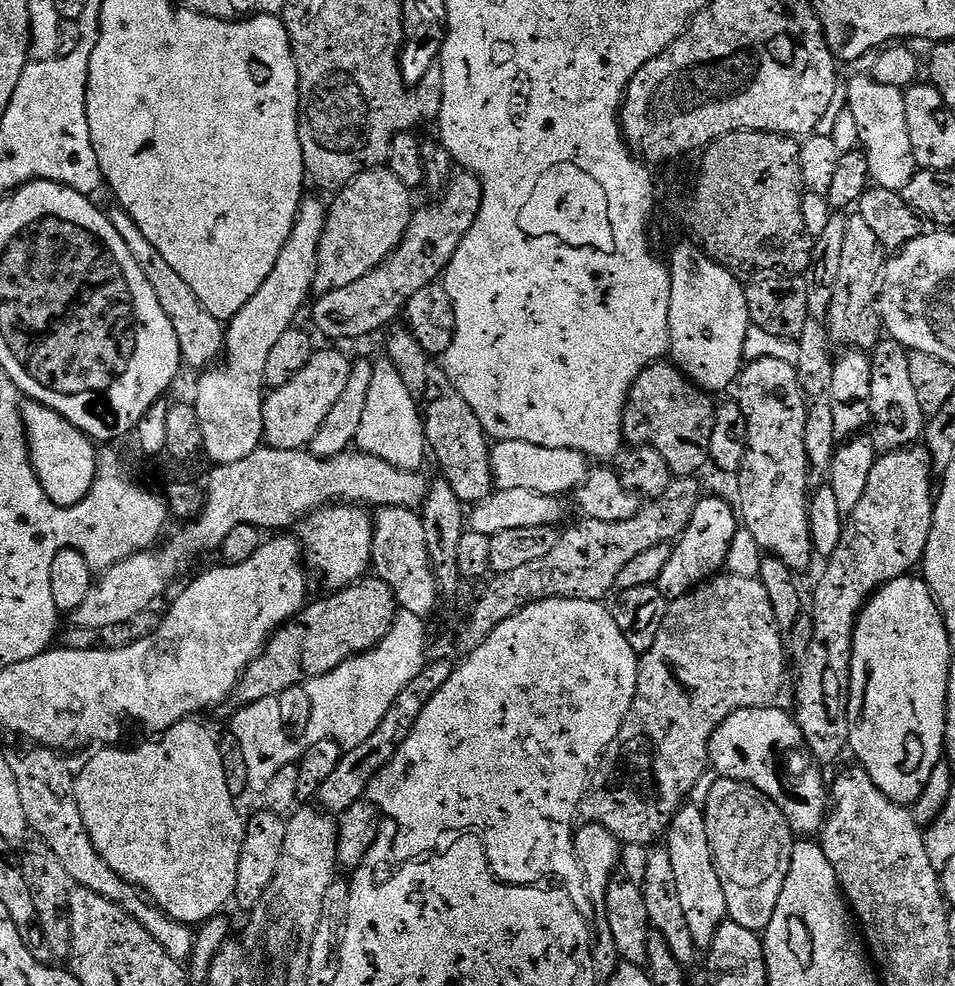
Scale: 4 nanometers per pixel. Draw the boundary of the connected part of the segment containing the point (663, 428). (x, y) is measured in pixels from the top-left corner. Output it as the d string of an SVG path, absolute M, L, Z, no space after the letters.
M657 361L634 382L624 407L624 438L629 445L645 444L658 450L675 477L693 477L709 463L715 401L674 364Z

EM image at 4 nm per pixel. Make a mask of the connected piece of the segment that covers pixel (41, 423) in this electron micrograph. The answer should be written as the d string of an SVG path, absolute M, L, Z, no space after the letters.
M25 401L21 405L21 412L31 462L44 493L59 508L72 508L80 504L96 480L98 450L95 443L56 411L41 403Z

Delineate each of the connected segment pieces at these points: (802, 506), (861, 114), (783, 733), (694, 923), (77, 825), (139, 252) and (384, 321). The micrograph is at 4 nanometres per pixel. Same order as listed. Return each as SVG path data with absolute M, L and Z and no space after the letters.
M758 358L745 363L739 377L738 401L742 414L745 415L748 431L748 449L742 462L738 479L740 479L740 504L738 516L743 527L754 534L758 546L767 555L777 556L790 570L803 574L812 564L814 549L812 535L808 525L808 506L810 487L808 488L808 455L806 454L806 414L808 403L804 401L802 386L798 382L796 366L790 362L780 362L778 358Z
M871 75L856 76L848 84L846 109L854 114L854 123L860 135L859 147L870 164L870 180L877 188L903 193L918 170L914 150L910 150L910 130L906 130L906 102L901 89L882 86Z
M776 707L740 708L734 714L730 714L730 718L722 721L708 740L708 762L711 771L717 777L737 780L743 784L753 784L763 796L770 798L770 802L778 806L778 810L792 827L793 833L816 834L823 829L824 818L830 807L830 792L826 787L826 780L824 784L823 774L819 772L821 769L815 763L807 759L804 761L800 757L799 748L803 749L805 743L795 719L789 713L787 716L782 709Z
M685 802L676 811L666 833L666 847L670 863L674 866L674 883L678 886L678 899L682 905L682 914L686 917L686 926L690 929L690 938L694 938L697 949L707 949L719 928L728 920L728 911L726 894L722 894L722 882L712 857L710 838L706 834L706 818L701 805Z
M32 746L27 750L29 752L9 751L8 761L10 762L10 770L14 770L14 779L18 782L18 795L22 797L22 807L26 813L29 829L35 835L40 836L42 842L46 842L46 846L50 846L50 850L54 850L54 855L58 858L58 862L62 862L66 874L70 874L73 885L86 890L94 890L94 894L102 894L102 898L110 898L110 902L122 906L134 919L142 922L142 926L146 926L146 930L150 930L150 934L158 942L158 946L162 946L162 950L166 950L166 954L170 954L170 958L181 962L191 960L196 941L195 931L189 925L167 916L162 909L143 895L139 888L134 887L133 884L127 884L122 878L118 878L118 874L114 874L114 870L110 870L110 866L106 866L106 862L102 862L98 850L94 850L94 846L90 842L90 834L84 832L82 814L78 810L74 772L73 769L68 769L67 762L60 757L63 755L57 754L53 749L39 746Z
M119 206L113 209L110 212L110 219L114 230L122 234L122 242L130 246L130 254L134 254L134 262L142 266L142 274L146 274L150 286L154 286L154 294L158 294L158 302L162 302L162 310L166 310L166 316L173 323L183 361L194 368L200 368L199 370L213 365L221 357L224 349L226 330L223 323L214 318L214 314L210 314L210 310L206 310L206 306L202 306L198 298L194 298L194 290L190 290L190 286L186 286L186 282L182 282L182 278L178 278L178 274L170 270L166 258L162 258L162 254L158 254L158 250L154 250L154 246L146 242L146 234L138 230L130 214L126 214Z
M457 171L443 192L433 200L436 200L433 204L413 211L402 242L377 268L370 270L366 278L358 278L358 282L350 282L350 286L325 292L317 299L320 301L316 305L311 305L312 320L322 335L332 340L360 340L371 332L387 329L401 319L404 307L418 290L443 277L462 238L470 234L478 210L482 210L482 182L472 172Z

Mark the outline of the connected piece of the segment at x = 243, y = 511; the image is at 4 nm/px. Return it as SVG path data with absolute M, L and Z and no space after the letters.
M261 446L254 454L242 458L242 462L221 464L211 470L213 472L208 476L204 508L200 515L185 523L183 525L185 528L181 532L174 533L172 537L169 535L159 546L147 552L135 552L130 558L103 569L95 577L90 594L86 594L86 600L70 613L70 620L80 628L116 628L119 624L130 623L135 616L142 615L195 562L196 556L219 549L226 534L230 534L234 526L249 524L261 530L267 528L288 530L317 508L333 502L361 502L366 506L404 507L416 510L423 505L430 487L429 477L424 477L423 471L402 470L382 458L359 450L347 450L334 457L318 457L312 451L302 448L278 450Z

